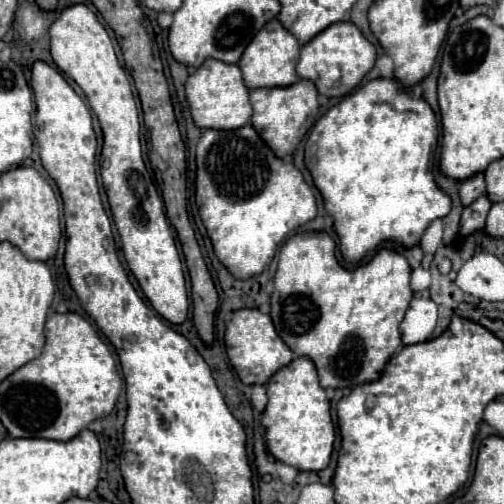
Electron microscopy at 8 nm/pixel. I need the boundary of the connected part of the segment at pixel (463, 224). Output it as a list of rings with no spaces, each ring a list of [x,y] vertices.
[[[480,196],[476,202],[466,206],[462,212],[462,218],[460,218],[460,230],[458,230],[460,236],[470,236],[470,234],[482,230],[490,206],[492,206],[492,202],[488,200],[488,196]]]

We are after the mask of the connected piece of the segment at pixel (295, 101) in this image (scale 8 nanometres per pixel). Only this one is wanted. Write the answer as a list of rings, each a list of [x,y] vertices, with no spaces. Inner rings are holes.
[[[298,80],[286,88],[256,88],[250,92],[250,104],[254,108],[252,126],[258,130],[258,136],[278,154],[278,158],[288,158],[306,136],[306,132],[314,126],[318,118],[318,92],[314,82]]]

